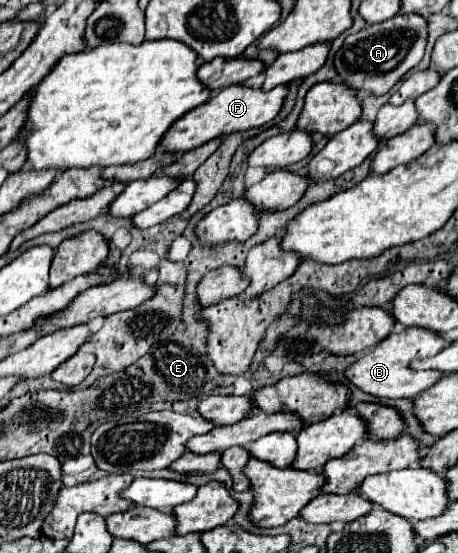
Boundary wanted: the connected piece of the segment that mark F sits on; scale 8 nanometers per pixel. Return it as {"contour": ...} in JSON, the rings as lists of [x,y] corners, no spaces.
{"contour":[[[231,84],[211,96],[211,100],[205,102],[205,106],[199,106],[185,114],[185,118],[179,118],[171,128],[169,134],[161,140],[161,148],[169,152],[187,152],[193,150],[213,138],[227,136],[231,132],[243,132],[251,128],[259,128],[267,122],[271,122],[283,108],[283,102],[287,98],[287,86],[277,86],[269,92],[261,88],[247,88],[243,84]]]}

